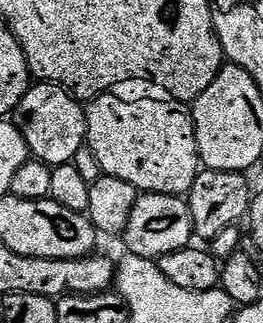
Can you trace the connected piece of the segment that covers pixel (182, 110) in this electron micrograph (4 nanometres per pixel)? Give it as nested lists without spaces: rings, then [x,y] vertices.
[[[131,79],[97,95],[87,104],[86,146],[98,157],[105,175],[130,181],[137,192],[187,196],[202,170],[189,108],[145,79]]]

